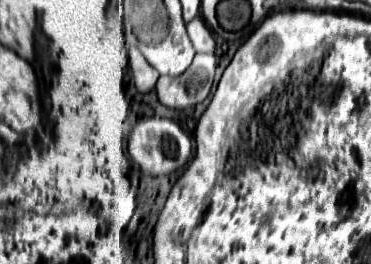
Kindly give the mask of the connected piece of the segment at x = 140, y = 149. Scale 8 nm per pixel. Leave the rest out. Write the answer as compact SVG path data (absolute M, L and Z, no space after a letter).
M154 116L134 126L134 130L128 136L128 154L130 154L130 160L136 164L136 168L148 176L170 174L174 170L180 170L188 162L192 154L192 138L172 119Z

